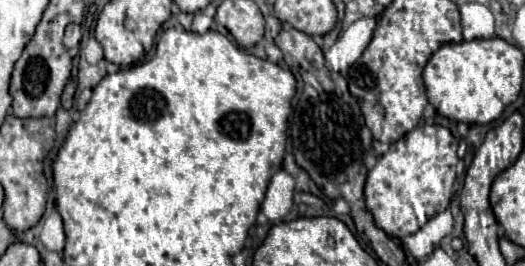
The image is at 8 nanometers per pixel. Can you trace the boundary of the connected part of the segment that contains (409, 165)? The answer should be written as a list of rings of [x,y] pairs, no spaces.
[[[440,124],[416,126],[378,160],[366,178],[366,206],[374,216],[378,228],[388,236],[406,238],[420,230],[434,214],[444,212],[452,198],[452,184],[456,180],[458,142],[452,132]]]

